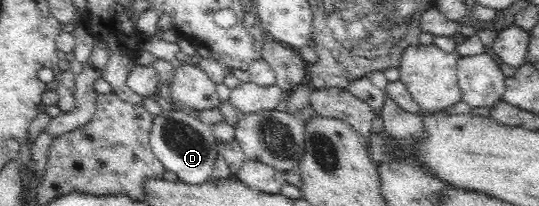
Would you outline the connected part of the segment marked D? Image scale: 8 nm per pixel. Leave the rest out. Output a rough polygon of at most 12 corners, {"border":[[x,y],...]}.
{"border":[[171,109],[153,117],[149,142],[187,185],[211,179],[212,127]]}

